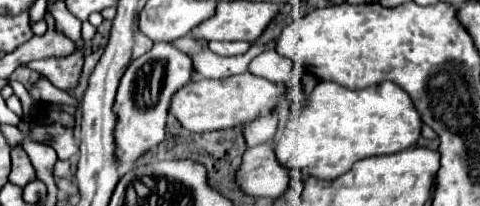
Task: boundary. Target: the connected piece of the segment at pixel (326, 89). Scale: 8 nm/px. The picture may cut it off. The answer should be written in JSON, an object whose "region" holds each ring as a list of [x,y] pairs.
{"region":[[[322,81],[310,93],[310,105],[306,105],[302,113],[292,115],[282,133],[276,133],[274,147],[278,153],[278,161],[282,161],[282,165],[286,165],[288,169],[296,167],[304,175],[318,179],[336,179],[346,171],[350,171],[350,167],[360,159],[366,159],[370,155],[392,155],[408,147],[414,147],[416,141],[420,139],[420,131],[422,131],[422,117],[414,107],[410,95],[404,89],[400,89],[396,83],[384,81],[380,85],[352,91],[340,83]]]}

